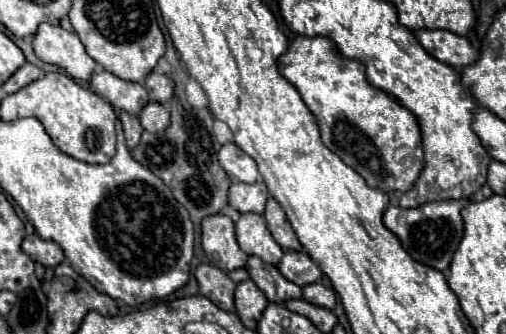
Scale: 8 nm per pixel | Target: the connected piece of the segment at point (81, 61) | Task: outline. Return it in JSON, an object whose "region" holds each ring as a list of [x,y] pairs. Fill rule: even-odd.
{"region":[[[43,23],[37,29],[37,35],[33,37],[31,45],[41,61],[57,65],[73,79],[89,83],[95,71],[95,61],[87,55],[81,39],[75,33],[65,31],[63,27]]]}

